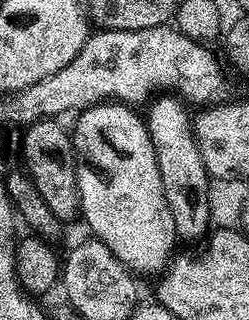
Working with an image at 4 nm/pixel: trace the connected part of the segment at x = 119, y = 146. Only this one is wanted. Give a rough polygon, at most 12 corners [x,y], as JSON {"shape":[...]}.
{"shape":[[121,102],[73,119],[81,217],[135,275],[174,230],[146,119]]}

